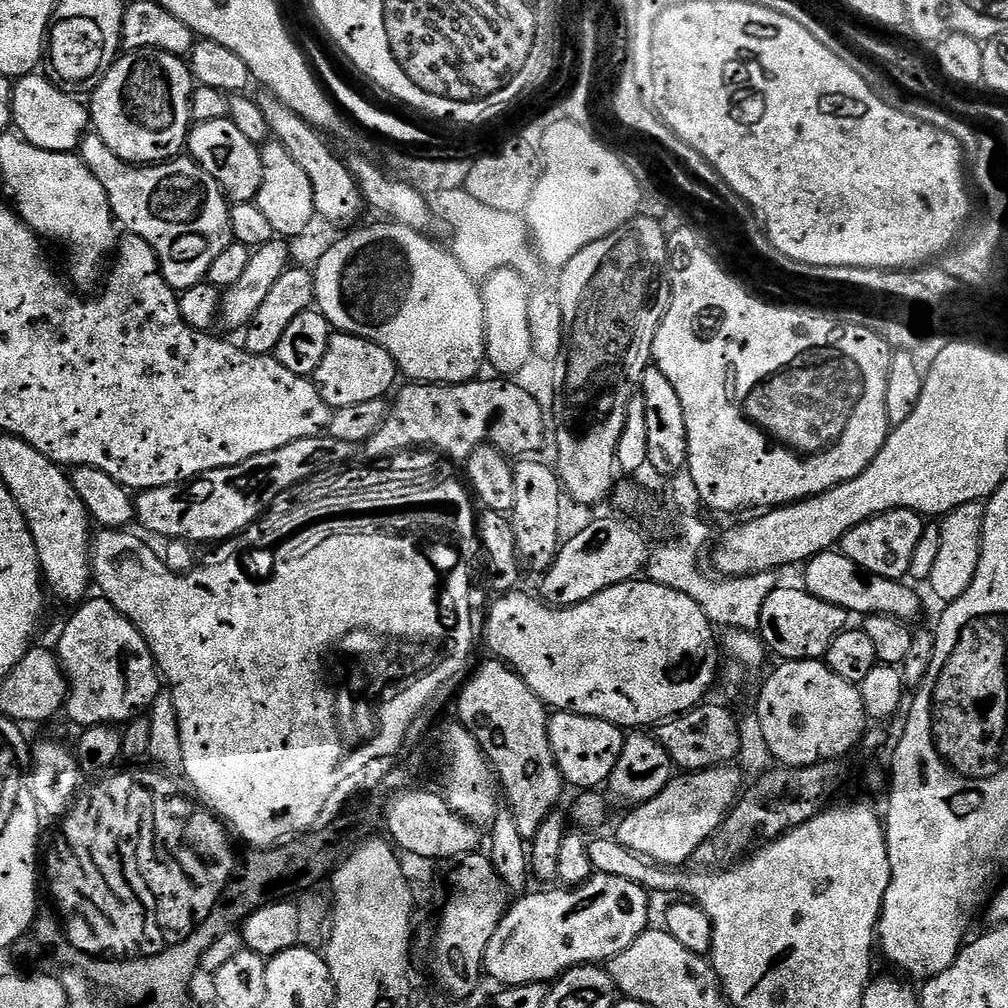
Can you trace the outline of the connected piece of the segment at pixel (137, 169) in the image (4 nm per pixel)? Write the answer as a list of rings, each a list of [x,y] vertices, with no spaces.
[[[95,134],[85,135],[78,155],[102,182],[113,217],[156,251],[160,272],[170,287],[183,290],[205,283],[214,258],[230,243],[229,201],[218,182],[191,158],[173,158],[151,166],[129,166]]]

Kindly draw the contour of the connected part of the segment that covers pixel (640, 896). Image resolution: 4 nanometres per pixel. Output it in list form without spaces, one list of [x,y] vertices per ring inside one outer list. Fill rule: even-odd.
[[[597,872],[592,875],[585,884],[577,884],[575,886],[548,886],[545,888],[548,888],[545,892],[529,891],[527,894],[521,895],[519,899],[517,899],[521,900],[518,901],[517,904],[515,901],[515,903],[509,907],[508,911],[504,913],[504,917],[498,926],[498,930],[494,930],[494,938],[490,938],[490,946],[486,946],[483,971],[488,978],[496,979],[503,986],[522,986],[523,984],[529,984],[530,982],[552,982],[563,976],[569,968],[578,968],[581,964],[599,965],[601,962],[613,960],[618,954],[622,954],[622,950],[629,948],[642,933],[649,931],[648,897],[650,893],[647,888],[638,886],[634,882],[626,882],[626,878],[614,878],[610,874]]]

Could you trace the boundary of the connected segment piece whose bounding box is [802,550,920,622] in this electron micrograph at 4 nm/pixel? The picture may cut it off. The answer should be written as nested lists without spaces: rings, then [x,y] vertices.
[[[839,550],[818,553],[807,561],[804,570],[802,584],[809,594],[817,596],[822,602],[843,608],[849,614],[857,612],[857,617],[863,618],[881,612],[905,622],[913,622],[920,616],[920,596],[911,588],[911,583],[870,574],[850,562],[850,558],[846,558]]]

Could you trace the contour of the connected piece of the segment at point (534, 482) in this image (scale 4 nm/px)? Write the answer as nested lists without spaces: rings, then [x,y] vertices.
[[[520,458],[512,464],[514,474],[514,506],[510,513],[512,533],[516,539],[516,558],[525,573],[537,572],[543,574],[554,562],[560,551],[562,535],[560,536],[560,496],[562,500],[562,485],[556,469],[551,463],[543,464],[540,458]]]

